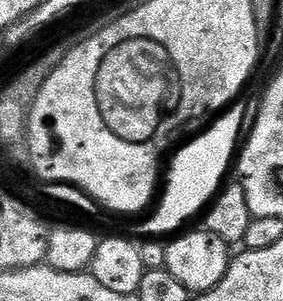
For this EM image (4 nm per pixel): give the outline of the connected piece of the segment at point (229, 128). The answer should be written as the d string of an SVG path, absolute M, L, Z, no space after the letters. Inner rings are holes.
M229 106L217 118L221 119L205 135L198 136L193 143L186 144L177 153L172 168L169 171L167 168L166 171L168 188L164 191L164 200L160 204L158 204L159 202L155 204L155 207L157 206L156 212L140 227L144 237L164 237L160 235L169 234L168 236L171 236L173 233L179 232L185 226L183 223L187 219L194 218L196 214L197 218L216 198L222 184L225 182L224 174L227 173L228 167L230 171L230 164L237 154L238 140L241 138L240 126L244 123L244 111L236 106ZM236 138L238 138L237 143Z

